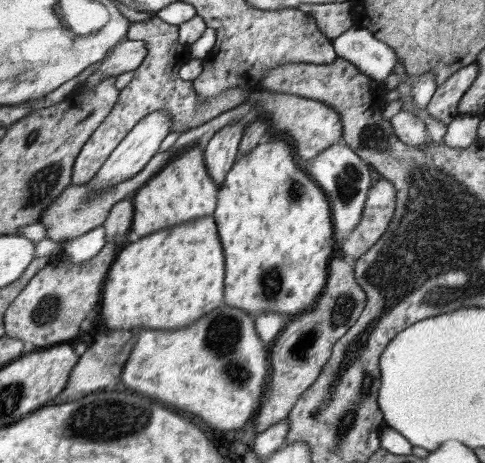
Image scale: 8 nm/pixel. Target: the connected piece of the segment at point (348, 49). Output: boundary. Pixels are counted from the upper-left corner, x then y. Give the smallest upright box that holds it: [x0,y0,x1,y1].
[332,25,397,84]

